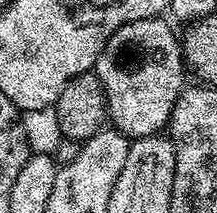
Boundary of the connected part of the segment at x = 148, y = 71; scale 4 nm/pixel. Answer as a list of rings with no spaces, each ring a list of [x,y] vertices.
[[[156,16],[149,20],[133,20],[117,28],[117,32],[113,32],[113,36],[107,41],[101,56],[95,62],[93,73],[101,80],[101,88],[105,92],[110,125],[131,140],[160,133],[170,123],[179,93],[185,89],[183,48],[177,34],[171,31],[170,24],[163,21],[167,20]]]

